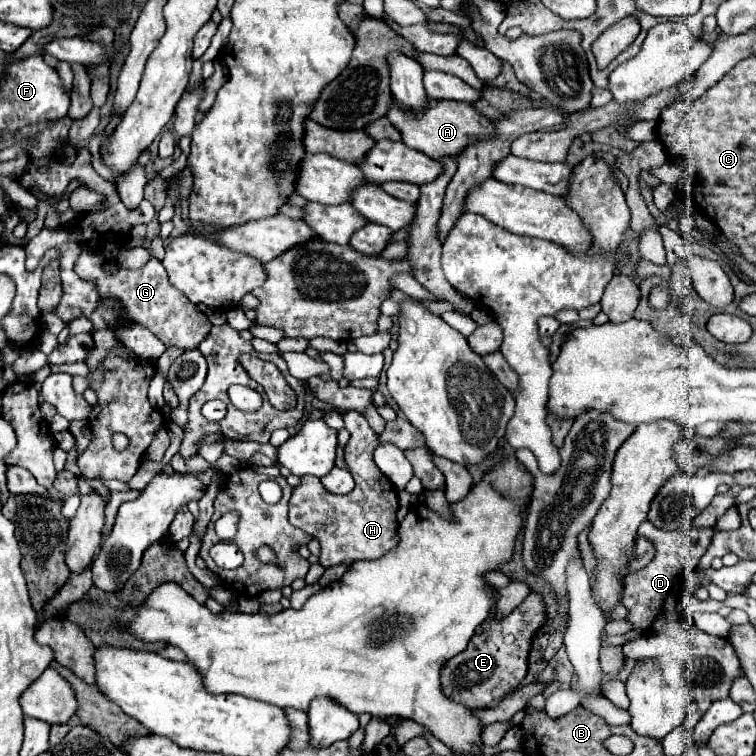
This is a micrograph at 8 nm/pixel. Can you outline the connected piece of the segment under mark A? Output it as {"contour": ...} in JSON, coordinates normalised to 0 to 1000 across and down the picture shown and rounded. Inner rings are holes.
{"contour":[[[565,128],[557,144],[541,147],[533,139],[528,139],[522,131],[512,147],[512,157],[520,160],[522,171],[530,173],[533,189],[541,192],[544,197],[552,197],[573,210],[589,208],[589,205],[604,205],[626,181],[642,181],[652,176],[652,168],[644,155],[634,152],[620,136],[610,134],[575,134]]]}

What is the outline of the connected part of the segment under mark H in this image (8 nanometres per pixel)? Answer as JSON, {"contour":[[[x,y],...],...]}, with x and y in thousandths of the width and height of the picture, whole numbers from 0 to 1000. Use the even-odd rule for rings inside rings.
{"contour":[[[470,544],[456,546],[454,557],[456,567],[464,573],[454,602],[456,615],[467,626],[470,647],[459,655],[440,655],[419,631],[403,628],[398,631],[398,639],[388,644],[388,655],[382,660],[385,694],[414,708],[425,718],[422,745],[430,753],[451,745],[462,747],[470,739],[499,739],[525,718],[525,649],[493,610],[493,597],[501,589],[501,578],[488,565],[485,554]]]}

